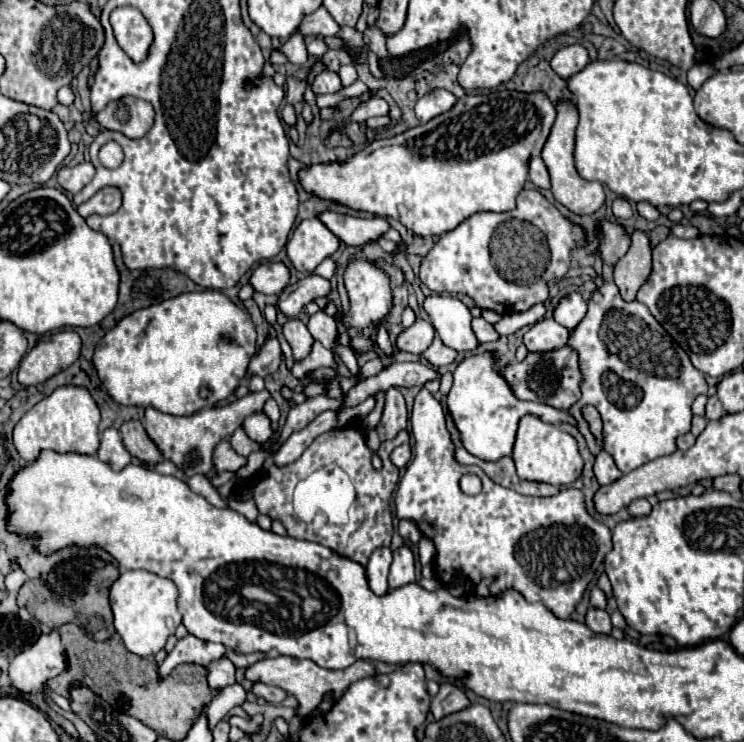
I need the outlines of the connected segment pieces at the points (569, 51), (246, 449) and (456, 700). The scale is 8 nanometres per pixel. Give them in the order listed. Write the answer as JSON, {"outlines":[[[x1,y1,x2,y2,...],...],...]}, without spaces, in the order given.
{"outlines":[[[571,44,561,48,553,60,551,60,551,68,561,76,561,78,569,78,573,74,577,74,579,70,583,70,589,64,589,52,585,46,581,44]],[[241,428,233,432,233,436,229,438,229,442,231,442,231,448,233,448,237,454,241,454,241,456,249,456,251,452,261,450,261,446,259,446,257,442,249,440,249,436,245,436,245,432,243,432]],[[445,682,441,684,439,694,431,700,431,712,435,716,435,720,441,720,453,712,459,712,463,708,467,708,471,702,467,700,465,692,455,686,453,682]]]}

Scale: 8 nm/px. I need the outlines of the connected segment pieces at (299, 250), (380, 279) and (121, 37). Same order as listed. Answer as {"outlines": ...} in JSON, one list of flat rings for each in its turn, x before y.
{"outlines":[[[319,218,303,220,287,242,287,256,299,272,313,272,325,258,329,258,341,240,321,224]],[[351,260,345,272,345,286,349,294,349,312,343,316,343,322,349,324,349,334,351,334,351,344,355,350,363,352,371,348,369,340,369,328,373,328,379,320,385,322,385,316,391,308,391,288,389,288,389,278,383,270,379,270,371,262,361,262,361,260]],[[117,8,111,12,111,26,119,46,127,54,147,54,153,40,153,32,147,20,135,8]]]}

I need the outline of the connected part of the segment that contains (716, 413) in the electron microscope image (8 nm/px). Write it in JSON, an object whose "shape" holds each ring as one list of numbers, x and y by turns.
{"shape":[[711,396,711,398,709,398,709,402,707,402,705,418,707,418,707,420,719,420,723,414,725,414,725,410,723,410,723,406,721,406,719,398,717,398,717,396]]}

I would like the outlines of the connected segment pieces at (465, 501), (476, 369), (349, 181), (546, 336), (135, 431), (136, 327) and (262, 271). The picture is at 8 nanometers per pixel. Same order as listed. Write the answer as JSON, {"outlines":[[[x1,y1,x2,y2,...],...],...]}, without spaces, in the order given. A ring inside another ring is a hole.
{"outlines":[[[421,388,415,398,413,414,411,414,411,432,415,438,413,458,407,464,403,478,399,480,395,492,395,512,397,518,413,520,423,536,431,538,437,548,435,558,435,574,441,578,441,584,451,584,453,572,459,570,463,576,471,578,471,582,479,582,481,578,491,578,491,594,501,594,507,588,513,588,525,596,525,600,539,600,543,602,557,618,569,618,581,600,587,584,593,580,599,564,603,562,605,554,611,550,611,530,591,518,583,504,581,490,575,488,561,488,557,496,537,498,537,496,523,496,515,490,503,488,476,465,466,466,455,460,455,444,447,430,445,410,435,400,435,396],[465,474,477,474,483,480,483,490,475,498,465,498,461,492,459,480]],[[481,352,481,354,473,354,473,356,461,360,459,366,455,368,453,376,455,376,453,388,447,394,449,412,461,432,463,446,471,454,475,454,483,460,499,460,501,456,511,454,517,424,527,414,537,416,549,424,559,424,559,422,575,424,575,420,567,412,559,412,555,408,549,408,547,404,517,400,517,396,513,396,513,390,509,388,507,380,501,376,501,368,497,366,495,352]],[[501,90,489,94,467,94,457,100,449,112,429,120,427,124,409,128,403,134,373,140,345,162,323,162,301,168,297,172,299,184,309,196,331,200,351,210,395,218,417,236,441,236,455,230,463,220,477,212,509,212,515,208,515,198,527,180,533,150,543,148,555,122,555,114,555,106,539,92,523,94]],[[543,318,525,332,523,344,529,352,551,352,565,346,567,338,569,330,565,326,557,324,553,318]],[[139,420,125,422,119,432,121,432,121,438,123,438,127,452,131,456,135,456,137,460,147,462,147,464,155,464,155,462,163,460,163,456,159,454,159,450,151,442,151,438,147,436,147,432]],[[217,290,185,292,181,296,153,304,153,308,135,310,119,320,103,340,95,346,93,366,101,376,101,382,109,396,123,406,153,406,159,412,171,416,193,414,201,408,213,406,219,400,233,394,239,380,245,376,251,356,257,350,257,332,251,316,233,304,225,294]],[[265,262,253,270,249,282,261,294,279,294,289,282,289,270,281,262]]]}

